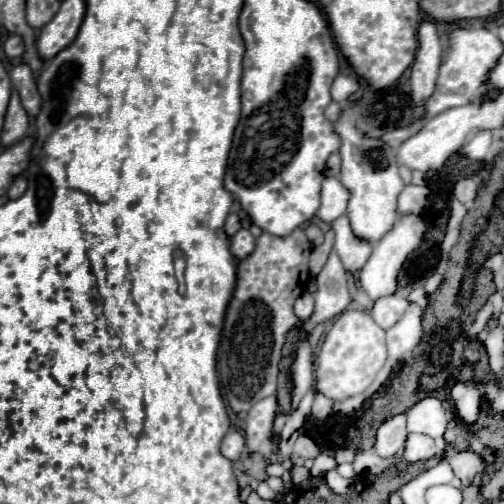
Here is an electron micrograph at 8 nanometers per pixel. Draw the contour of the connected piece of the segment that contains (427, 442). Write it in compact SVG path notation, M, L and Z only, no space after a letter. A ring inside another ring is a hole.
M409 435L407 437L407 449L405 449L405 459L409 463L415 463L419 459L433 459L435 453L435 445L431 437L425 435Z

